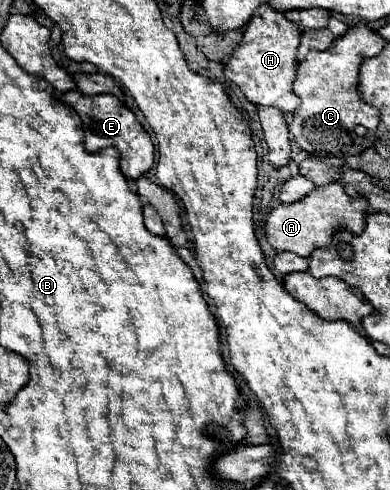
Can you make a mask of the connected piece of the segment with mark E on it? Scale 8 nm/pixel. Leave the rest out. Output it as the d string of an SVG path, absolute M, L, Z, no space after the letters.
M67 91L61 95L61 101L71 105L79 113L85 127L85 149L89 153L105 147L117 147L121 153L121 171L127 179L137 179L151 169L155 161L155 147L151 135L137 121L135 113L127 109L115 95L81 95L77 91Z

